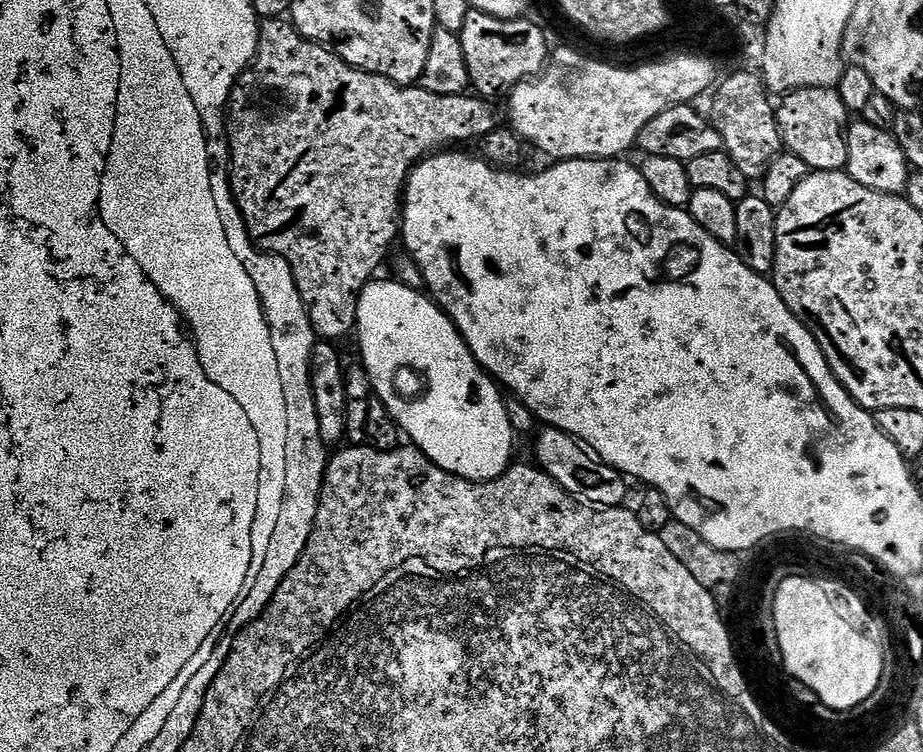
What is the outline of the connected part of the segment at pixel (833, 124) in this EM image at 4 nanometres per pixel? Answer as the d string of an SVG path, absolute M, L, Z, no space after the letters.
M797 88L795 90L789 91L787 95L784 96L784 101L779 101L778 107L776 109L776 125L780 128L780 139L782 141L783 147L787 149L789 153L796 155L806 164L810 170L815 170L817 172L835 172L837 170L843 169L848 162L847 156L847 141L846 141L846 125L849 123L850 117L848 117L848 108L844 105L844 100L839 96L839 91L836 88Z

